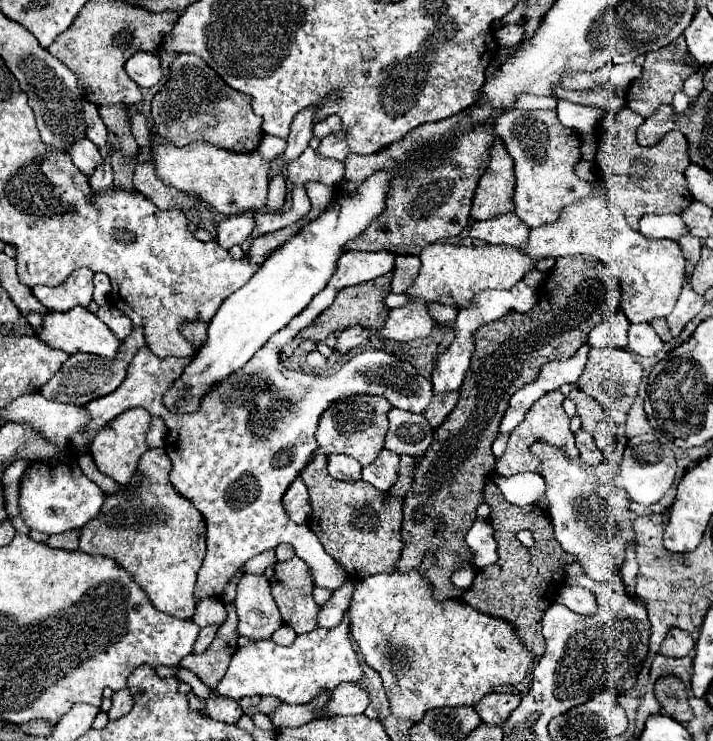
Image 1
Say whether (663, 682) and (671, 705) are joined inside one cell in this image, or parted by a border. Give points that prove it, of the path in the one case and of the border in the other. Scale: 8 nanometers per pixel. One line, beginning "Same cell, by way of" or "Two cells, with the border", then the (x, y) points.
Same cell, by way of (668, 702)

